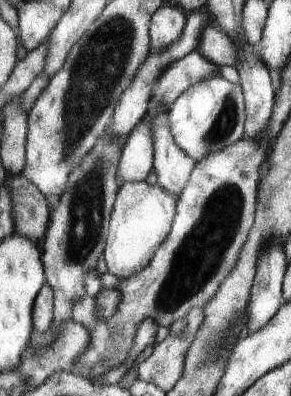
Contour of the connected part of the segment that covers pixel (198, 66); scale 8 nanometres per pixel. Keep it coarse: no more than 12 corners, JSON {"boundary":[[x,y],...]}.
{"boundary":[[199,50],[174,61],[154,85],[150,108],[172,105],[218,75]]}

